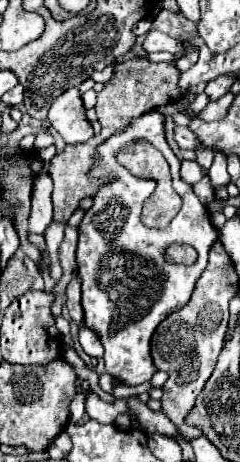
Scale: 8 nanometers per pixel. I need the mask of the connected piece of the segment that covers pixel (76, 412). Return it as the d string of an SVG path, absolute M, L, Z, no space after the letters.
M85 393L77 394L70 403L70 418L71 423L77 423L84 415L86 395Z

